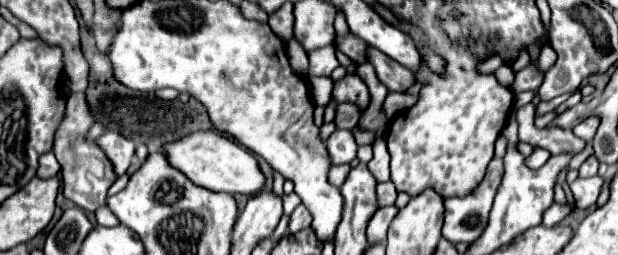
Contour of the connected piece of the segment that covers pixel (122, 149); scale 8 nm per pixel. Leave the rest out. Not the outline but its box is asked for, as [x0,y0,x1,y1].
[94,131,134,177]

